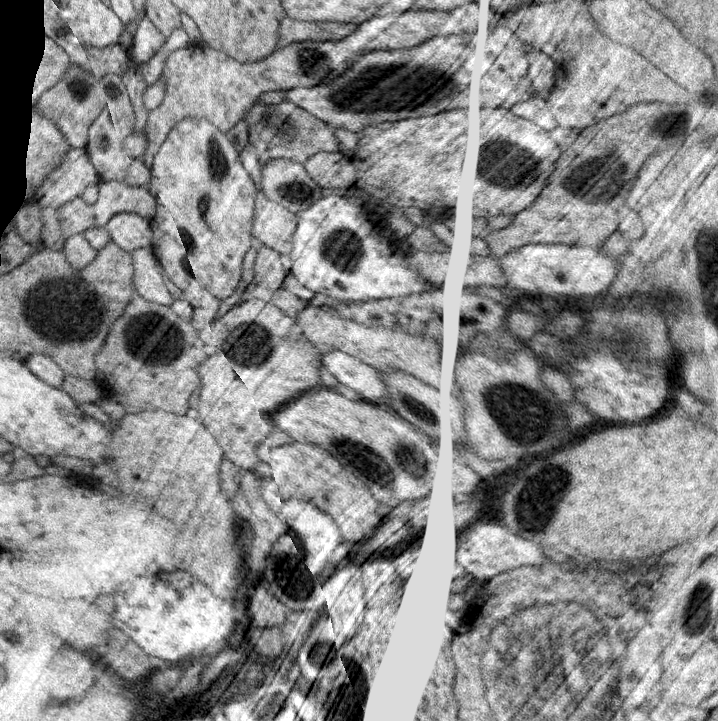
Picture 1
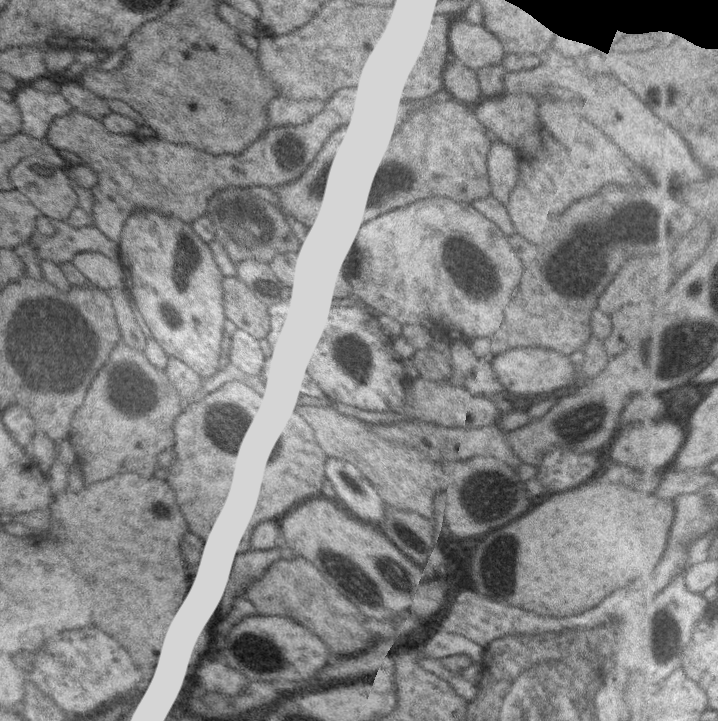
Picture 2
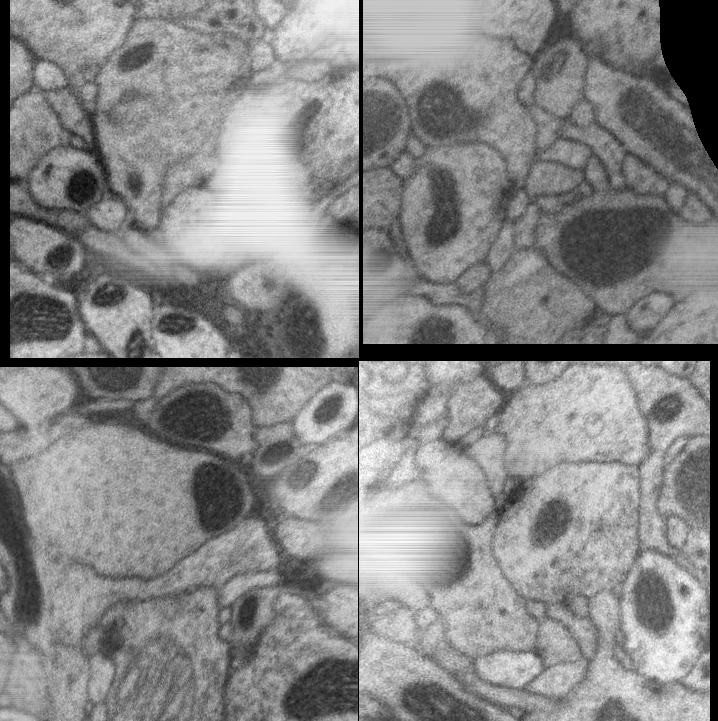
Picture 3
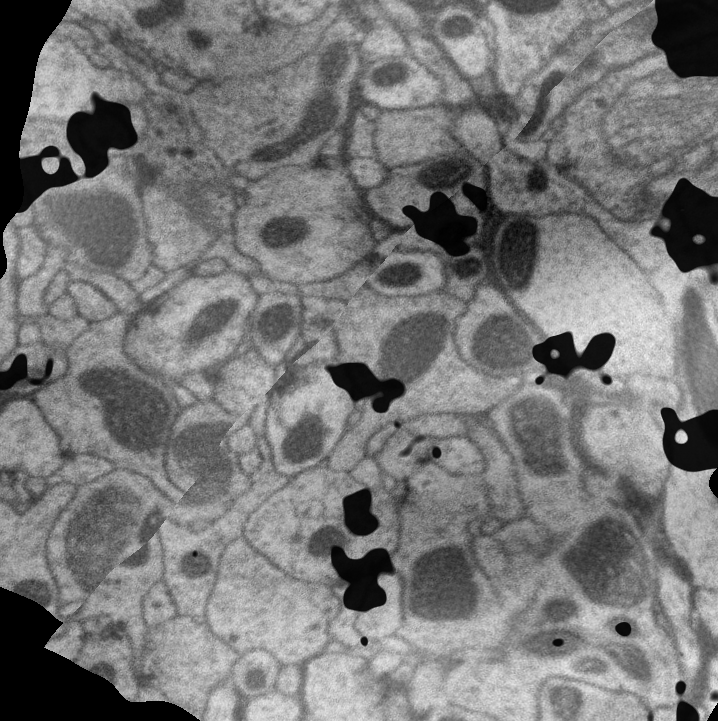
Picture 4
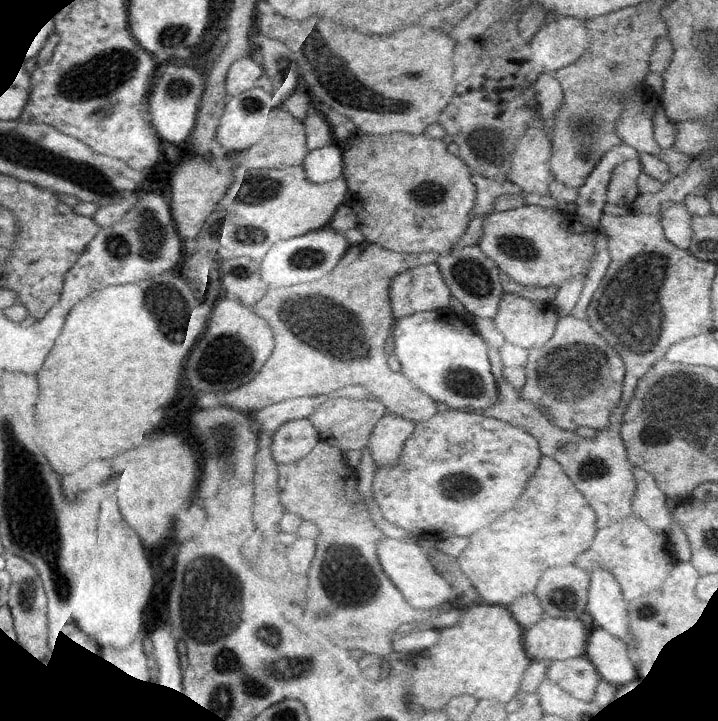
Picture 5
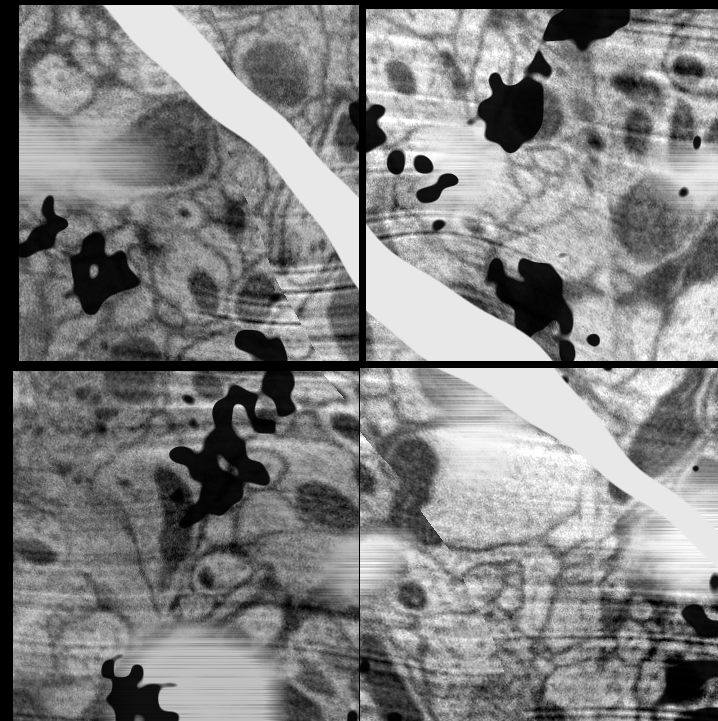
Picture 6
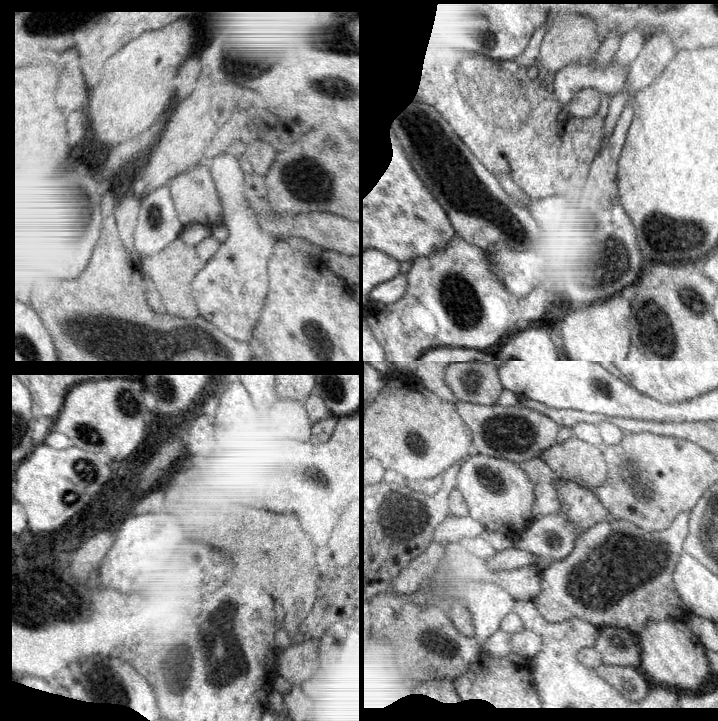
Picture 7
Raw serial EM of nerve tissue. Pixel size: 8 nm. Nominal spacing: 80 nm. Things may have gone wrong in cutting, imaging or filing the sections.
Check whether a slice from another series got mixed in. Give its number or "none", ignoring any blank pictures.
none

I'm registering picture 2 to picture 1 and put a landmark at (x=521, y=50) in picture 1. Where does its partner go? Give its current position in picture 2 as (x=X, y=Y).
(x=479, y=140)

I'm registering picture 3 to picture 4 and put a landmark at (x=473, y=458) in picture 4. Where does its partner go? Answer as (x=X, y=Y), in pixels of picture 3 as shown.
(x=496, y=672)

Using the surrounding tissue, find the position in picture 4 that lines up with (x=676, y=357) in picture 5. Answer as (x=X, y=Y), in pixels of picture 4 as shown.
(x=106, y=467)

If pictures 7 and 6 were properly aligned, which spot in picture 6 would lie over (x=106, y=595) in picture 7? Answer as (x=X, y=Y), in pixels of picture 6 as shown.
(x=41, y=666)

